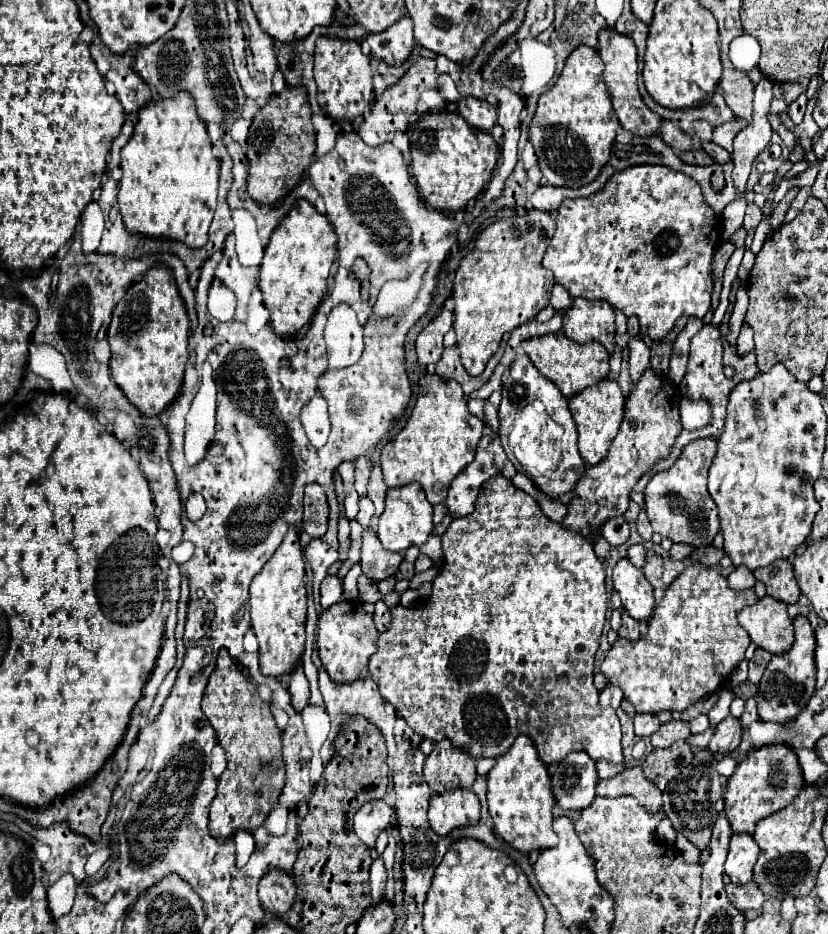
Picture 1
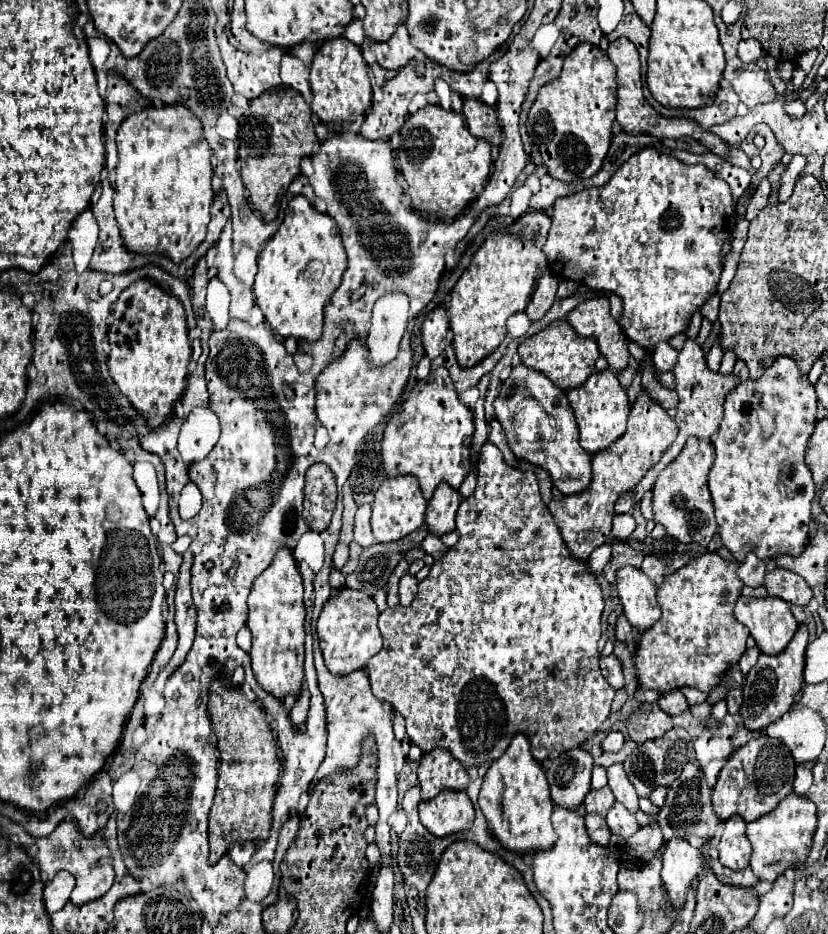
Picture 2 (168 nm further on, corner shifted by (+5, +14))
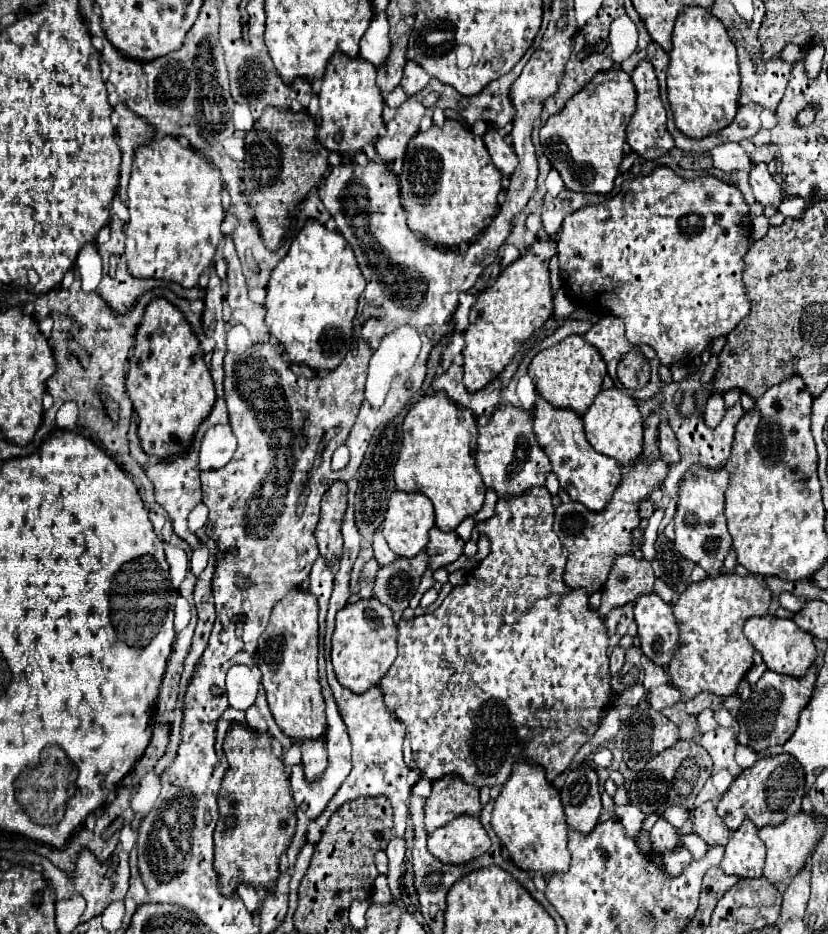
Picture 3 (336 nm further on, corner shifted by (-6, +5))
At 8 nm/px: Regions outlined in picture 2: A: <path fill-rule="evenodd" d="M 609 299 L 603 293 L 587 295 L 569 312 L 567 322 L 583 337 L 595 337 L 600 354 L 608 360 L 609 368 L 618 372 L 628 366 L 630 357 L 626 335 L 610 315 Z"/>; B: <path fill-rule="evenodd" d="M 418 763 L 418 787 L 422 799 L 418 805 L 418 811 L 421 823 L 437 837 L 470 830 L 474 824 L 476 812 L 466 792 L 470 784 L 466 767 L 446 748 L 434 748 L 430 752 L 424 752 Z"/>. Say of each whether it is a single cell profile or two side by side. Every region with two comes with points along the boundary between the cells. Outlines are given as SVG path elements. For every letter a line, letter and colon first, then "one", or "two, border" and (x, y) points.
A: one
B: two, border (465, 790), (443, 789), (429, 799), (422, 800)

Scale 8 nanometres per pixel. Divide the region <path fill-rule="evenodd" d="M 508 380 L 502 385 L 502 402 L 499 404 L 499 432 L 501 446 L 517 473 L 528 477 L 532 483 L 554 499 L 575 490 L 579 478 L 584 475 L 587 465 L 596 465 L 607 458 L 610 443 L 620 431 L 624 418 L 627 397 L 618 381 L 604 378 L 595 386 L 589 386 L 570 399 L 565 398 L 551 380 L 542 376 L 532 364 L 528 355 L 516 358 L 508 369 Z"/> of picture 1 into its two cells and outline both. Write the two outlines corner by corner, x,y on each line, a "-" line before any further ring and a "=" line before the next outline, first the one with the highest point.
528,355
516,358
508,369
508,380
502,385
502,402
499,404
499,432
501,446
517,473
528,477
532,483
554,499
575,490
579,478
584,475
587,465
578,451
578,432
568,407
568,399
551,380
542,376
532,364
=
604,378
568,399
568,407
578,432
578,451
586,465
596,465
607,458
610,443
620,431
627,397
618,381

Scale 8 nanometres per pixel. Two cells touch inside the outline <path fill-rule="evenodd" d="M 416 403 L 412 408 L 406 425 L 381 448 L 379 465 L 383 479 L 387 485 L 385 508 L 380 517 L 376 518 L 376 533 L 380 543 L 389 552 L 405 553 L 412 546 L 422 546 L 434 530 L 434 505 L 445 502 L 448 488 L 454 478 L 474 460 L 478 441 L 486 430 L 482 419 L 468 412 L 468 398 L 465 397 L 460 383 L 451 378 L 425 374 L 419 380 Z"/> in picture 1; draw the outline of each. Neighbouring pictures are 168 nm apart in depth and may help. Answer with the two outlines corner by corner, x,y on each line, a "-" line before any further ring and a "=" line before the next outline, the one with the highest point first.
436,373
425,374
419,380
419,385
416,403
410,417
407,418
406,425
400,432
381,448
379,465
387,488
400,488
411,482
418,482
419,485
422,485
427,502
437,505
445,502
451,482
474,460
475,449
478,441
482,439
486,427
482,419
468,412
468,398
465,397
462,386
456,380
438,376
=
418,482
390,488
385,497
384,511
376,518
378,539
386,550
395,553
405,553
405,550
412,546
422,546
434,530
433,515
434,505
427,502
422,485

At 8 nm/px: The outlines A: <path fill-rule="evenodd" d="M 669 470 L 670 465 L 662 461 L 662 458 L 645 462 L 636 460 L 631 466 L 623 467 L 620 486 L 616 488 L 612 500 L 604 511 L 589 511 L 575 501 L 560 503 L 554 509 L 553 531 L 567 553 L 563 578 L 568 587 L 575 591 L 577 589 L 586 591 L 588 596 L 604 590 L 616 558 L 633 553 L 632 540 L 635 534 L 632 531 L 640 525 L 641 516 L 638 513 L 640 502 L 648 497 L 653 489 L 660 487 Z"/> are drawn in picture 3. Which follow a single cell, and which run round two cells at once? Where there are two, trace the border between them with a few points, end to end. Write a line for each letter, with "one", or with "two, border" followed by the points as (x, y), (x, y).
A: one

